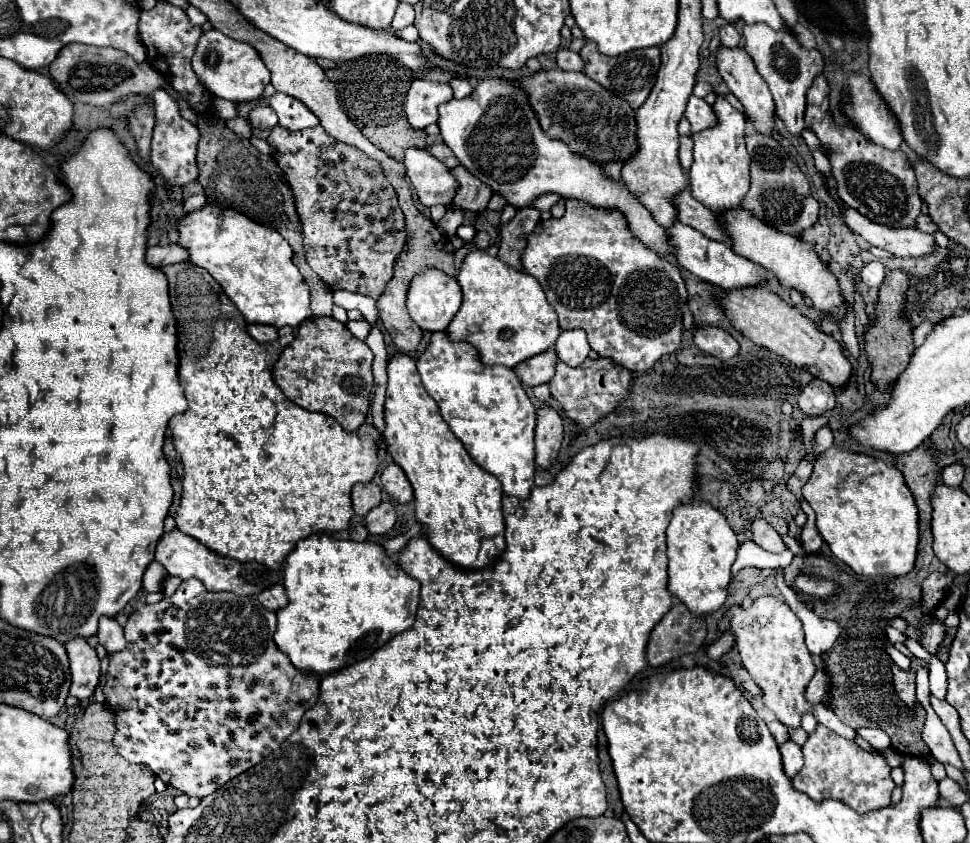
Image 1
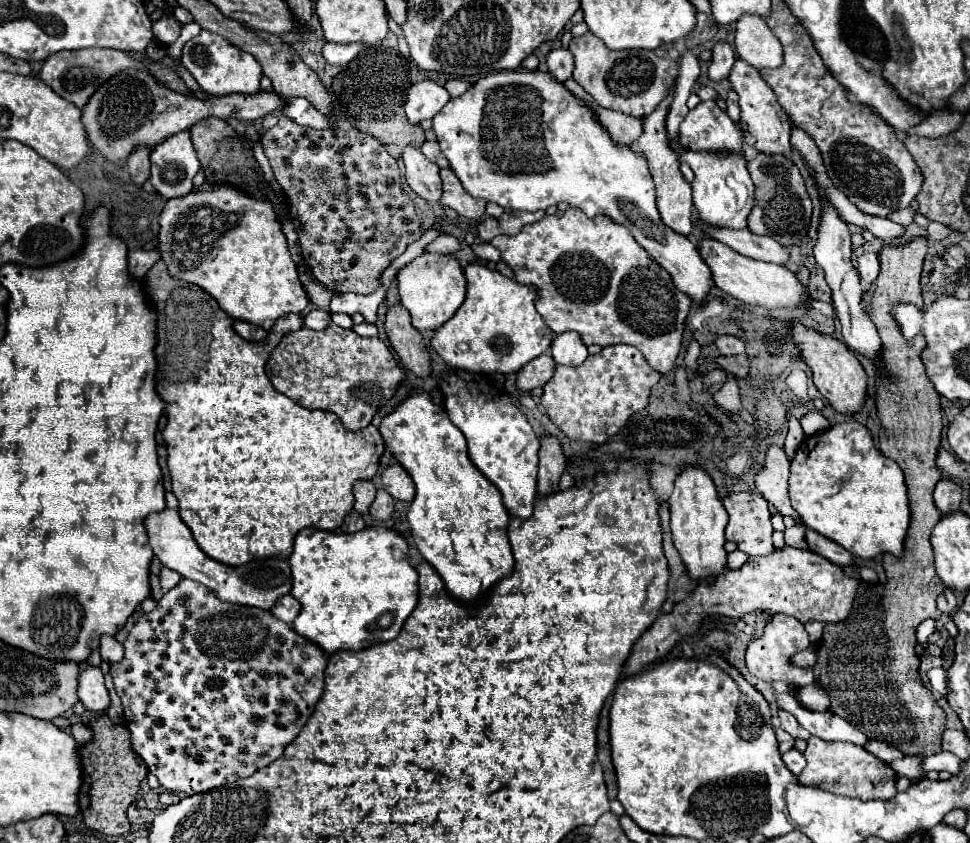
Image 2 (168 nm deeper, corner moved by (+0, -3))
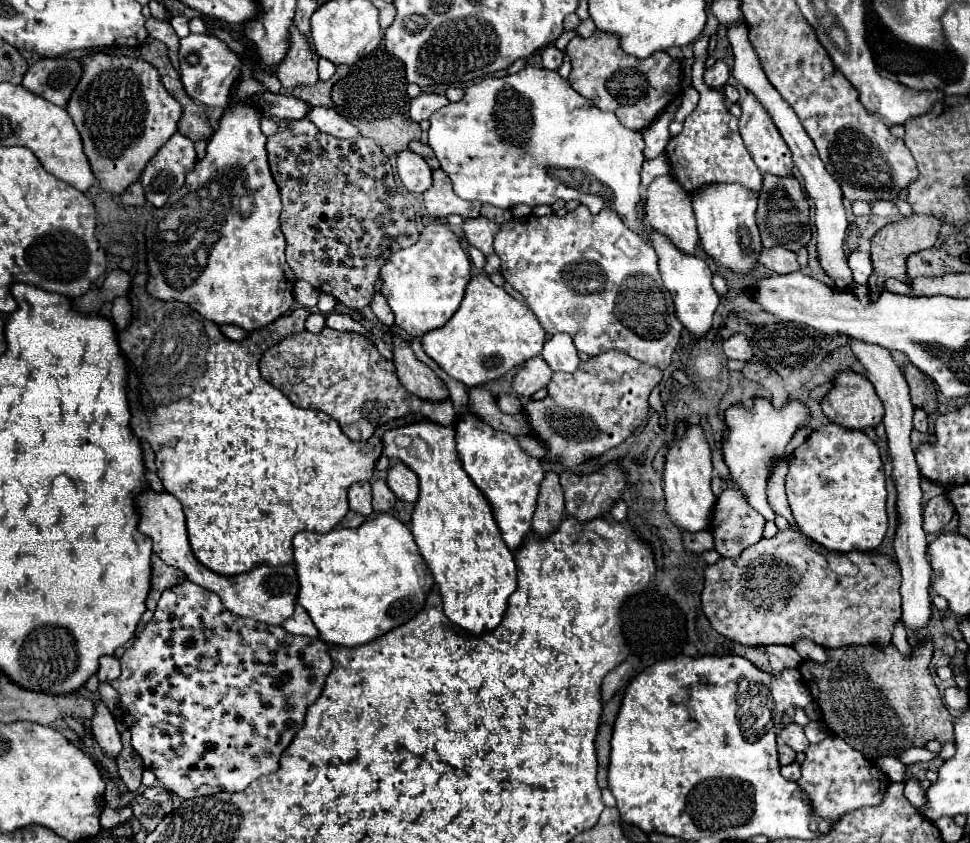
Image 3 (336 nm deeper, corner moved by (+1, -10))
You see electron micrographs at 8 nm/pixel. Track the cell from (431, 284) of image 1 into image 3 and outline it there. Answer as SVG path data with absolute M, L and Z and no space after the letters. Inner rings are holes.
M432 222L422 230L414 246L402 248L386 260L380 268L380 278L380 292L396 316L396 326L408 336L420 338L428 330L442 328L458 310L470 282L470 256L446 224Z

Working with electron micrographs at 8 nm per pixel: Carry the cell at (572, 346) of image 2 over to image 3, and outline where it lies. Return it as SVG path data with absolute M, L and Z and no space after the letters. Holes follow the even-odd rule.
M554 334L544 342L540 356L554 372L572 372L580 364L574 342L568 334Z

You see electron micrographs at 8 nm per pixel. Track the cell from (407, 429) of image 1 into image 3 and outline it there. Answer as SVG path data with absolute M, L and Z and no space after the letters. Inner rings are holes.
M416 422L386 432L382 442L384 454L388 458L402 460L420 478L420 496L412 514L412 534L420 548L420 554L424 556L430 572L434 574L436 586L444 602L444 614L456 626L468 630L472 636L482 636L484 632L494 630L502 622L508 606L508 596L516 590L516 564L514 554L504 544L502 534L494 522L488 500L462 468L462 462L456 454L454 428L434 422Z

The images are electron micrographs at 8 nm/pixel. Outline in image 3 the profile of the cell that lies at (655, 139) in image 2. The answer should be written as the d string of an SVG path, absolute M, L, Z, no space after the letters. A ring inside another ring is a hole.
M660 176L648 186L646 220L656 232L664 234L680 252L694 254L696 244L698 244L698 232L696 232L696 220L694 220L694 212L692 212L692 198L690 198L690 194L680 190L680 186L676 186L676 182L672 182L672 178Z

